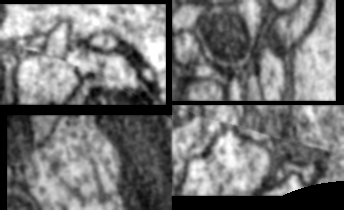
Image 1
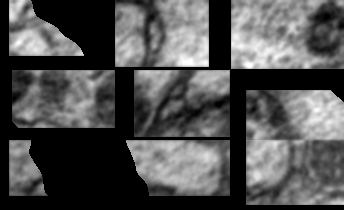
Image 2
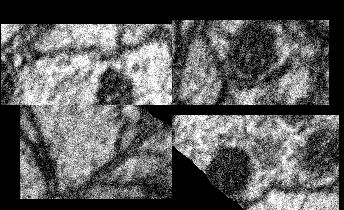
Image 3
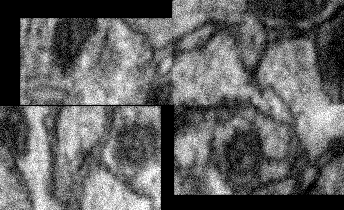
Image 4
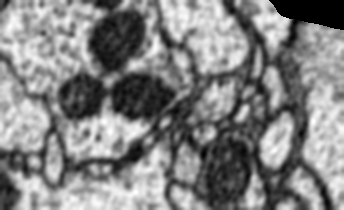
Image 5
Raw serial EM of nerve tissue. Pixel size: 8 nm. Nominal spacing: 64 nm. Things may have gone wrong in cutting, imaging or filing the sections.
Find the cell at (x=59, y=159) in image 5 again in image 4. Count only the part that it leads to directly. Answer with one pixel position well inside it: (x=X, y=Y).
(x=253, y=37)

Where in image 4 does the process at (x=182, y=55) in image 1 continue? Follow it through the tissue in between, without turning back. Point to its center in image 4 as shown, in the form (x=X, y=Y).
(x=273, y=139)

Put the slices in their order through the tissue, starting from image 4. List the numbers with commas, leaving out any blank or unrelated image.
4, 3, 2, 5, 1

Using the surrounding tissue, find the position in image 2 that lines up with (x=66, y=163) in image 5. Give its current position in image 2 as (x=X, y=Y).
(x=144, y=4)

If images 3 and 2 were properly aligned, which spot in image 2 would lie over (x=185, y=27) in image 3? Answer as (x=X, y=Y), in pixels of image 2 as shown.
(x=168, y=113)

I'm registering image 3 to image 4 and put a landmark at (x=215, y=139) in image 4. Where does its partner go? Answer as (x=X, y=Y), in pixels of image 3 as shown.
(x=285, y=59)

